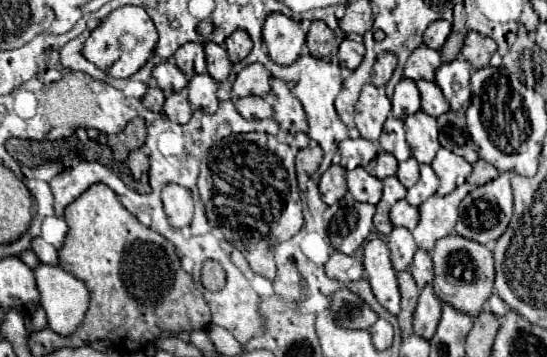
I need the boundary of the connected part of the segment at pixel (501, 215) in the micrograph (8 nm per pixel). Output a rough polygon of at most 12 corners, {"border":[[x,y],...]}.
{"border":[[509,173],[475,187],[455,231],[497,241],[513,215]]}

